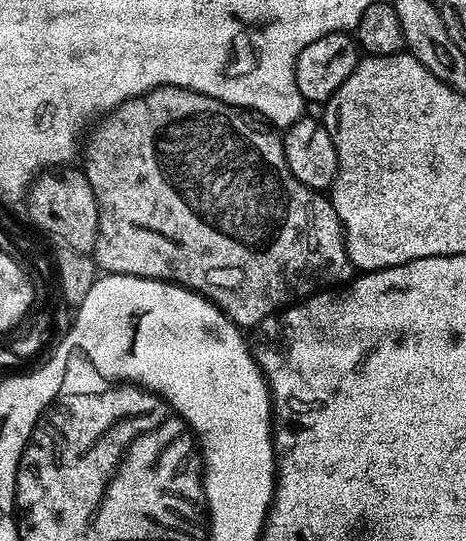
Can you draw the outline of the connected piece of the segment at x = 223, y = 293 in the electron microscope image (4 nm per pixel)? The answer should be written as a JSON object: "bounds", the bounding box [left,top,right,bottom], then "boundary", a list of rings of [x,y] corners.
{"bounds":[83,85,355,327],"boundary":[[[161,85],[158,89],[153,89],[145,94],[143,104],[145,109],[118,107],[106,112],[100,118],[101,125],[94,127],[89,142],[86,145],[84,142],[83,145],[83,172],[91,183],[91,191],[97,204],[97,242],[91,256],[98,270],[119,275],[150,277],[156,281],[167,281],[181,285],[184,289],[191,289],[201,297],[206,297],[238,327],[260,326],[262,321],[290,305],[353,280],[355,270],[345,250],[345,234],[333,209],[332,200],[324,192],[308,189],[303,183],[299,183],[299,179],[295,179],[295,175],[291,175],[282,138],[260,116],[237,105],[224,105],[219,99],[178,85]]]}

